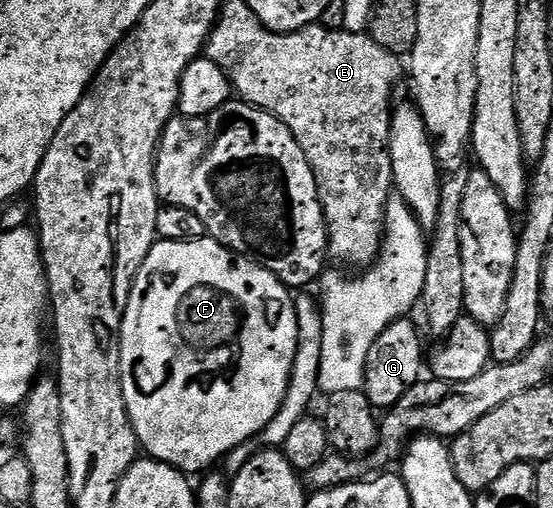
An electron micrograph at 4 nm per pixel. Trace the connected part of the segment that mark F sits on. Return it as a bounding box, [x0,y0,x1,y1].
[121,236,299,476]

